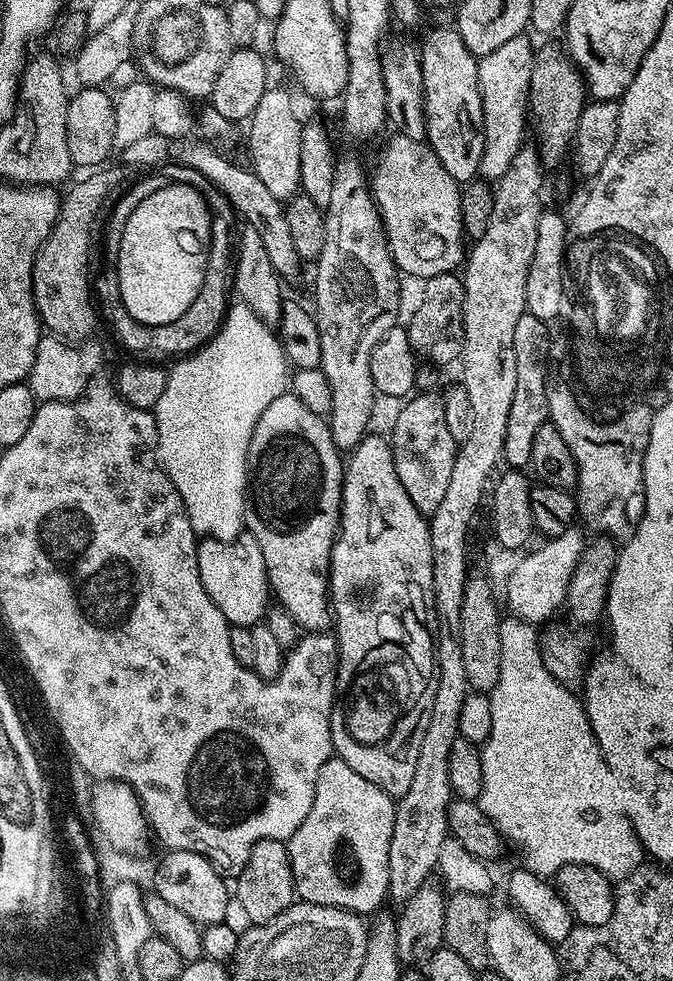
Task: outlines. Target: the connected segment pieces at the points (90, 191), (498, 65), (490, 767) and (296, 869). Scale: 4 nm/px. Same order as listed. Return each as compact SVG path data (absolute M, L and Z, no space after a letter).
M97 171L88 174L81 184L76 184L63 197L60 205L60 215L56 217L56 224L52 233L44 240L44 245L36 254L36 265L32 268L32 297L36 303L36 313L40 315L40 323L49 333L55 334L69 342L80 342L84 335L96 324L98 308L94 303L94 271L92 272L92 251L97 251L98 237L102 232L102 225L107 221L109 213L122 193L122 185L116 176L107 176Z
M521 34L510 38L510 42L504 42L498 46L498 50L478 60L480 97L484 107L484 157L480 163L479 175L488 182L499 182L526 144L524 111L530 108L532 73L538 59L537 53L532 53L532 44L526 37Z
M508 618L508 621L505 619L501 623L499 630L501 634L500 677L495 688L490 693L492 725L490 726L488 739L483 742L480 748L482 782L484 783L478 797L480 809L496 825L503 837L508 839L509 836L524 851L525 861L523 860L523 863L529 871L535 872L538 877L548 878L562 868L576 865L597 868L609 880L619 882L641 867L642 861L640 859L645 859L646 853L637 839L636 831L632 828L632 824L628 820L620 820L620 813L625 809L622 807L619 812L616 812L616 809L622 806L621 801L617 800L617 802L612 804L612 801L618 796L617 783L614 779L613 769L609 767L603 752L600 750L600 744L596 741L596 735L592 733L588 716L579 712L576 704L573 704L572 700L569 699L564 685L559 684L550 674L548 667L544 665L544 658L541 649L538 647L538 632L531 623Z
M333 758L325 762L322 770L318 774L318 782L314 790L314 802L310 806L310 814L306 814L306 818L302 822L302 826L298 826L298 830L294 830L294 834L286 841L288 846L288 857L290 858L290 866L292 867L292 877L296 883L296 896L301 901L309 904L321 904L323 907L343 908L350 906L351 910L359 914L367 914L366 912L375 913L386 895L389 893L388 886L388 855L390 854L391 834L394 833L394 820L397 805L394 800L387 796L384 788L374 786L374 782L370 782L366 778L362 778L362 774L358 774L358 770L354 770L345 760Z

